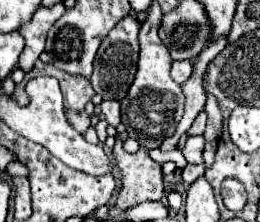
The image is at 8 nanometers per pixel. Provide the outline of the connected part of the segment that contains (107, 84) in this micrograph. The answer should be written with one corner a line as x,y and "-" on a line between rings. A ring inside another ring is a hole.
132,16
122,18
114,30
102,40
102,46
98,48
98,54
94,58
94,72
90,76
92,88
96,94
100,94
104,100
122,100
130,88
130,82
136,74
136,62
138,62
138,22

